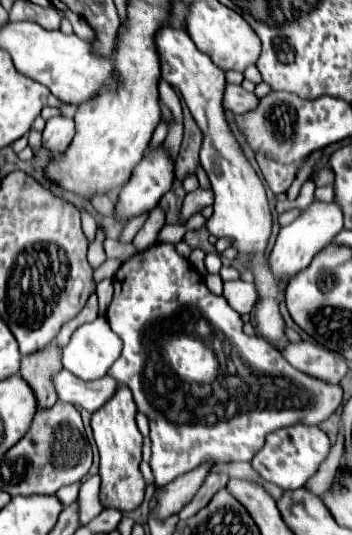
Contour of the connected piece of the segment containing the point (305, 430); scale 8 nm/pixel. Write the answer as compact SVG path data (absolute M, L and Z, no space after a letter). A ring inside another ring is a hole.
M290 425L280 431L268 433L266 445L252 459L252 467L260 473L260 477L264 477L270 483L276 483L280 489L298 489L308 483L308 479L318 471L320 463L328 457L328 453L330 453L330 439L320 427L316 427L316 425Z

